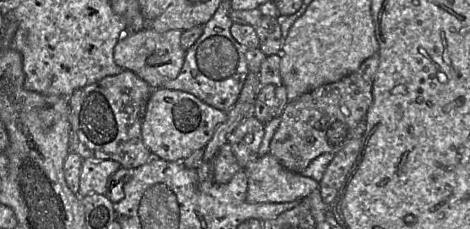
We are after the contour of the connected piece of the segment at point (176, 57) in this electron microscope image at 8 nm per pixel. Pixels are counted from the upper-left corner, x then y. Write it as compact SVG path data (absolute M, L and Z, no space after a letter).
M153 29L125 32L114 48L114 61L124 71L131 71L146 81L153 90L161 88L165 82L175 79L183 66L186 51L180 44L182 33L179 29L165 32Z

